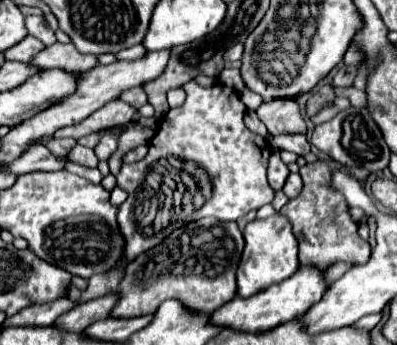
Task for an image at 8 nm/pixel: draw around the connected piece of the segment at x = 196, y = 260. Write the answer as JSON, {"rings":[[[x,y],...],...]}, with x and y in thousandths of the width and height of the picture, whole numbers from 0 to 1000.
{"rings":[[[506,632],[461,655],[461,667],[436,672],[406,707],[350,736],[315,777],[315,800],[300,817],[300,864],[280,899],[280,922],[345,922],[370,916],[395,899],[395,887],[416,870],[451,870],[471,899],[491,910],[531,910],[542,893],[592,864],[592,783],[607,754],[617,696],[597,655],[597,643],[552,643],[547,632]]]}

